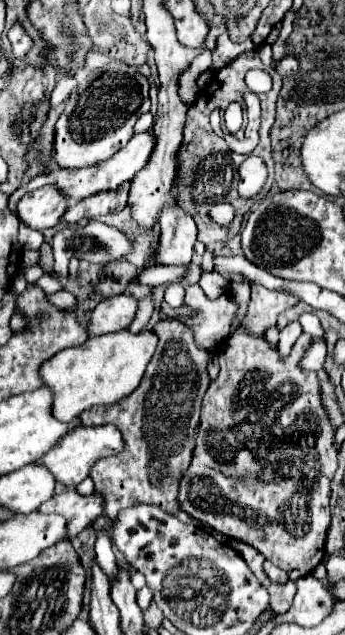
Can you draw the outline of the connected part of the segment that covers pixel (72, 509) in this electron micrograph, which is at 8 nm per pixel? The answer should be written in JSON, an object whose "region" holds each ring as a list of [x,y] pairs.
{"region":[[[63,491],[45,501],[39,507],[39,513],[63,515],[67,519],[67,539],[73,539],[95,521],[95,515],[103,513],[103,499],[95,493],[83,497],[77,491]]]}

